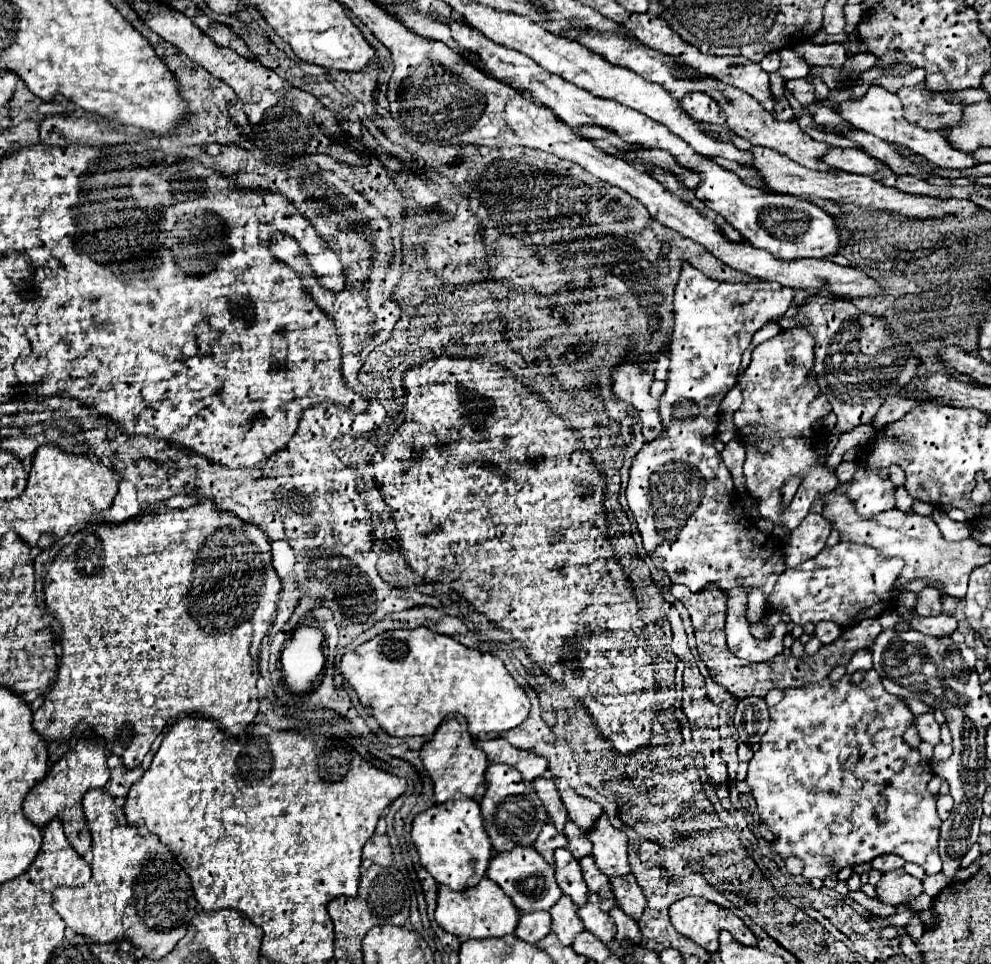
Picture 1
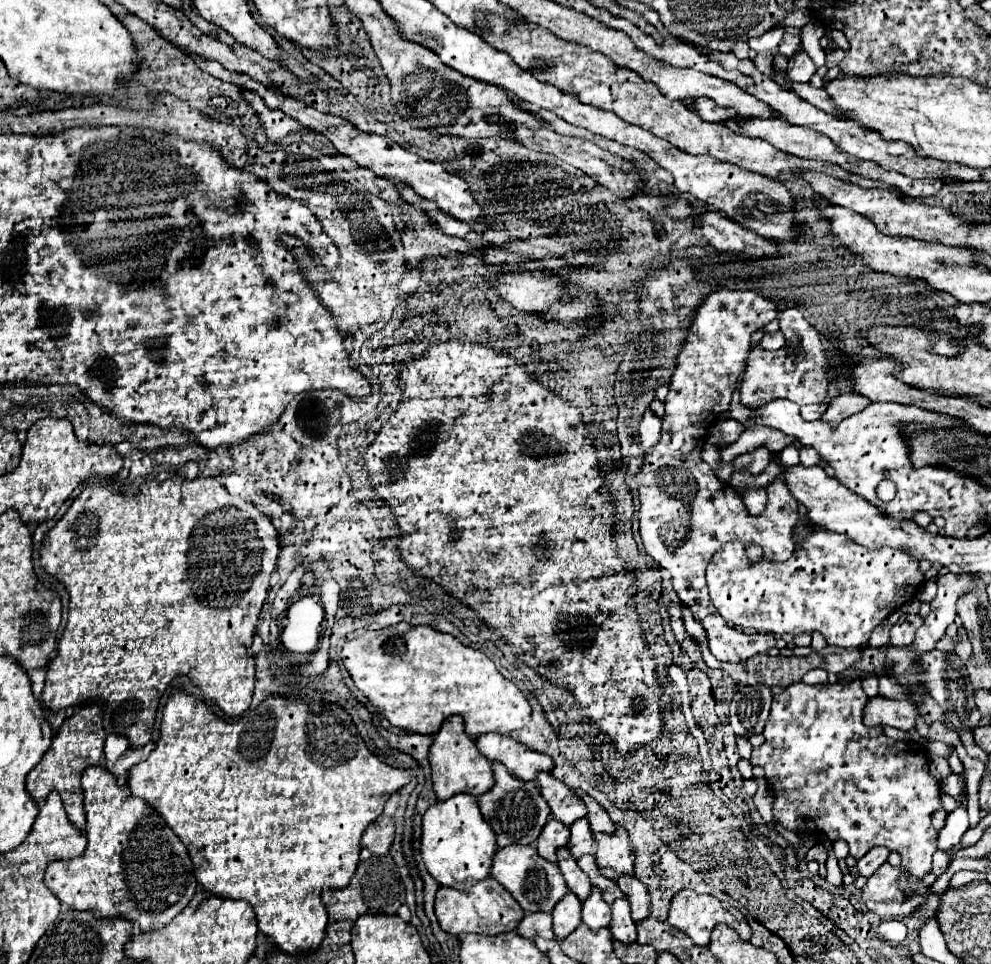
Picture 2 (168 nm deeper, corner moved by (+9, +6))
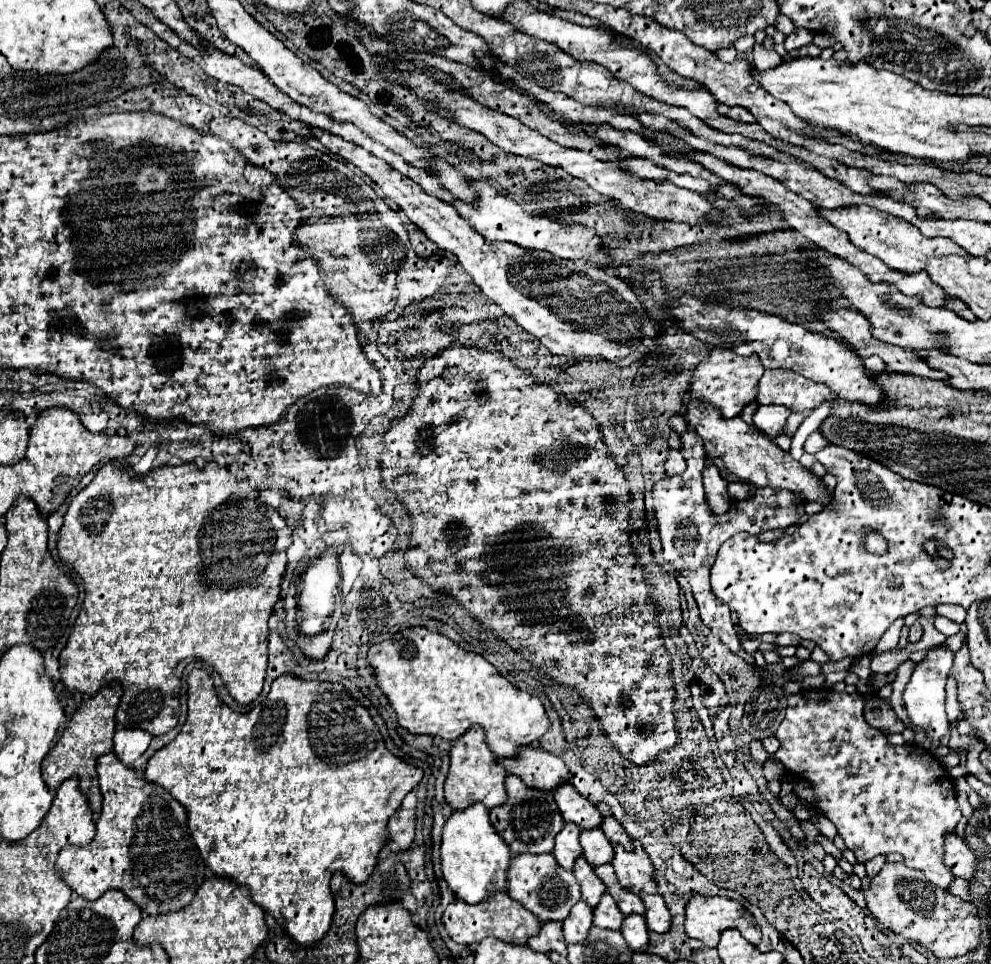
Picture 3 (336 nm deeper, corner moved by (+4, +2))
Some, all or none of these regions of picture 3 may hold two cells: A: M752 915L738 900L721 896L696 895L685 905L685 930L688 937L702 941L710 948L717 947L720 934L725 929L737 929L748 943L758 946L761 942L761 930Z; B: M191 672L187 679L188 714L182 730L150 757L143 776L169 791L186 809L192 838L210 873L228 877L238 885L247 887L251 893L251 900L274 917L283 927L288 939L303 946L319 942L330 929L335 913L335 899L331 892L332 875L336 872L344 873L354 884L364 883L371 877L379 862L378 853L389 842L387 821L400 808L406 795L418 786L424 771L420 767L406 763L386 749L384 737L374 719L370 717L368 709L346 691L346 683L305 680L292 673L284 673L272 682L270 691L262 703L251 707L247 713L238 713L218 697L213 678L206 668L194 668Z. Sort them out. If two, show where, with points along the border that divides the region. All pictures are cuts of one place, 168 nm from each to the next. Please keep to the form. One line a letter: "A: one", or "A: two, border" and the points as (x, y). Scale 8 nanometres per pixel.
A: one
B: one

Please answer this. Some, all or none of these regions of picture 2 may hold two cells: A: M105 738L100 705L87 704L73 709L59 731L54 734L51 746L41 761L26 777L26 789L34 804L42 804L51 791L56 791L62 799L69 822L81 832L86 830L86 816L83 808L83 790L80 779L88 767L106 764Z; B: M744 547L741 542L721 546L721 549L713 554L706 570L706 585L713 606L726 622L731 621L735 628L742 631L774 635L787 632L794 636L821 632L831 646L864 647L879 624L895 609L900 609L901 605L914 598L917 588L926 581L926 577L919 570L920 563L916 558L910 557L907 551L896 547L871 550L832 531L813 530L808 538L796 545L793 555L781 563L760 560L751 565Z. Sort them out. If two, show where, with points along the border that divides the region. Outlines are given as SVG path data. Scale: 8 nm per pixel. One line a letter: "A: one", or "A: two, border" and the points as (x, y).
A: one
B: one

